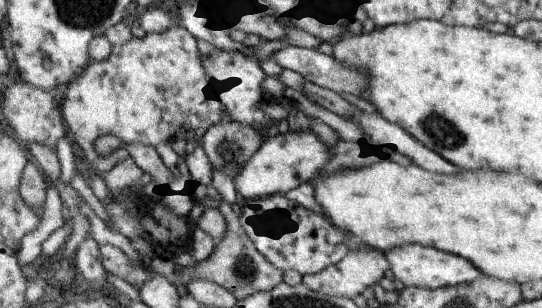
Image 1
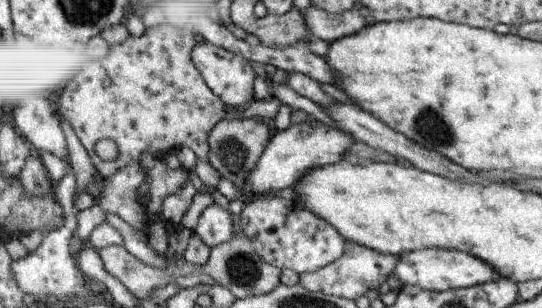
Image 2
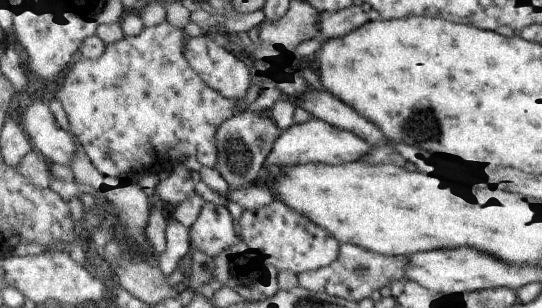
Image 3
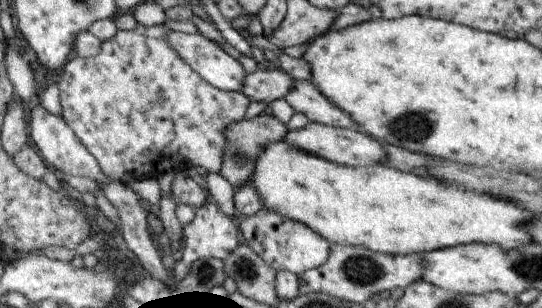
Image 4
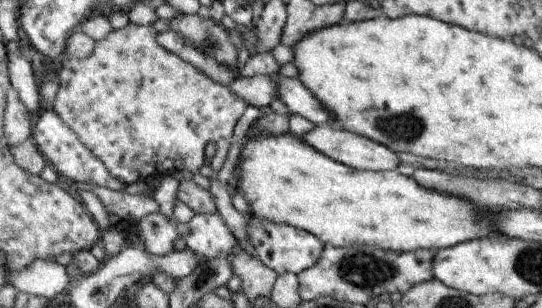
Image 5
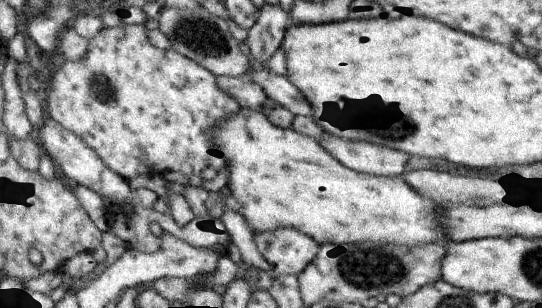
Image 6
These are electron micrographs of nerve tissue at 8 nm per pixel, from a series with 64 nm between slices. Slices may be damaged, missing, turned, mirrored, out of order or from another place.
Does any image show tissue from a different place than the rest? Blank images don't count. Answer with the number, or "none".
none

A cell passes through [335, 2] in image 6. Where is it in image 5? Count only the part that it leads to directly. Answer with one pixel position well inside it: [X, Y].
[304, 17]

